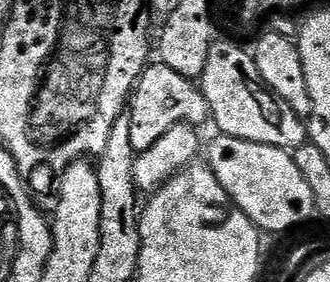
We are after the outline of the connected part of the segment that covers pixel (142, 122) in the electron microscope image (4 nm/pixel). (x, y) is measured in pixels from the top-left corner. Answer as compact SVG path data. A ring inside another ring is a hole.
M156 60L145 66L142 76L136 81L126 116L130 120L130 144L134 144L139 152L150 148L150 144L155 144L161 136L166 136L170 128L181 124L200 124L203 118L207 119L208 102L193 79Z

